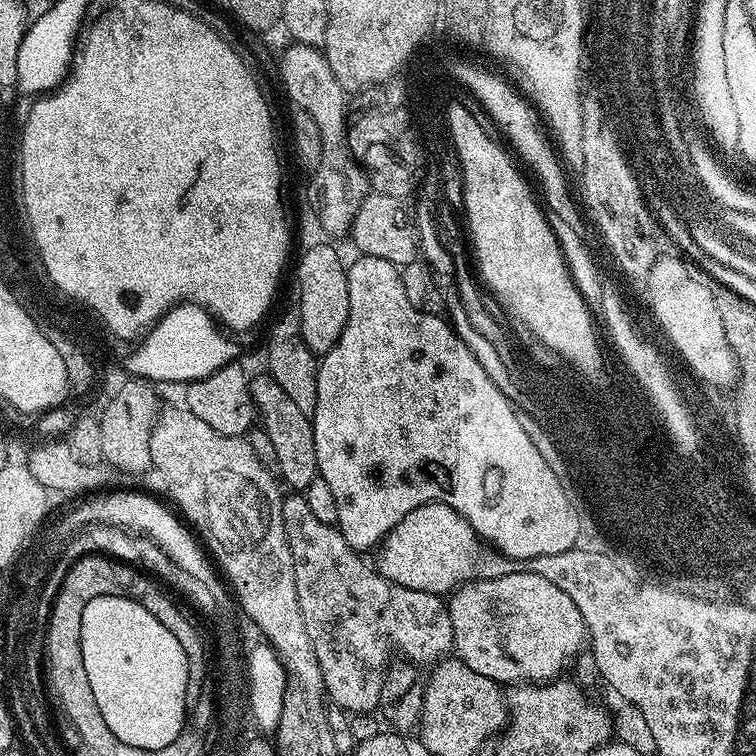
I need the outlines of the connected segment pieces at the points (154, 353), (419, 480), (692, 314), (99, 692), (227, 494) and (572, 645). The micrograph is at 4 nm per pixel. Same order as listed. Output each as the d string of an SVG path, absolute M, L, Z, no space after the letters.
M182 302L153 325L148 346L130 360L130 368L142 372L149 382L187 384L201 380L239 357L239 348L223 334L226 335L203 305Z
M357 255L356 261L347 265L348 269L348 289L350 290L350 318L346 318L346 326L342 330L342 334L338 338L338 342L334 342L334 346L330 351L323 353L318 360L318 402L314 414L310 417L312 429L314 430L314 450L318 454L318 474L326 482L326 486L330 486L330 490L334 493L334 503L338 505L338 518L335 527L339 528L342 538L346 538L346 542L354 551L361 554L368 554L379 545L386 534L390 534L390 530L394 530L394 526L398 526L398 522L402 522L402 518L406 518L406 514L410 514L410 510L414 510L423 504L439 502L441 504L449 504L454 510L458 510L458 514L462 514L462 518L466 518L466 522L470 522L470 526L479 534L481 540L487 542L491 547L503 556L509 556L515 560L529 560L530 558L538 558L546 554L564 554L566 550L577 547L580 540L579 530L581 528L581 516L575 510L575 506L567 500L566 494L563 492L563 486L560 485L560 477L557 472L550 470L550 466L546 466L546 462L542 458L542 454L538 454L538 449L534 447L534 442L530 442L530 437L526 434L526 430L522 430L522 422L516 408L513 407L511 401L504 396L503 392L498 390L498 386L494 384L486 376L486 371L482 370L482 366L478 364L474 355L467 349L465 342L458 336L447 319L441 318L439 315L430 313L420 313L411 306L410 301L406 298L406 291L403 290L403 278L401 269L397 265L386 262L382 258L370 258L369 256Z
M685 259L680 264L676 264L676 260L664 260L664 264L652 272L652 304L656 304L656 312L660 312L660 320L664 320L664 328L668 328L672 340L680 344L680 352L684 352L680 360L688 365L689 370L716 388L728 388L731 384L733 387L738 380L738 369L730 342L726 342L726 330L722 330L722 318L718 318L716 292L713 285L696 269L688 271L688 266L684 268L687 263Z
M103 596L86 602L86 610L82 612L81 642L82 662L85 663L98 710L106 718L106 726L114 730L122 742L138 746L144 754L174 743L185 726L188 689L188 663L178 638L174 638L174 634L170 634L170 630L166 630L150 610L146 610L146 606L138 606L138 602L125 596Z
M183 406L165 407L157 416L156 425L150 434L150 458L154 472L164 479L164 484L168 487L167 499L191 525L214 560L216 555L215 563L226 577L247 619L256 623L257 630L264 635L261 637L276 652L287 675L302 690L309 714L314 718L319 749L337 748L333 731L329 728L328 712L324 708L326 693L322 670L318 666L314 646L310 646L310 634L306 634L306 622L302 622L302 610L298 606L298 590L294 586L294 558L290 554L286 526L282 522L284 496L280 492L281 485L277 477L266 471L262 462L258 462L258 454L254 454L244 436L218 434L218 430L206 426L202 418Z
M515 572L493 580L470 580L459 585L447 597L450 626L454 626L452 646L455 655L470 670L477 674L486 674L486 678L501 686L515 686L521 682L543 684L551 682L561 675L564 667L571 665L581 654L586 644L586 629L582 614L574 601L554 586L542 574L533 572Z

